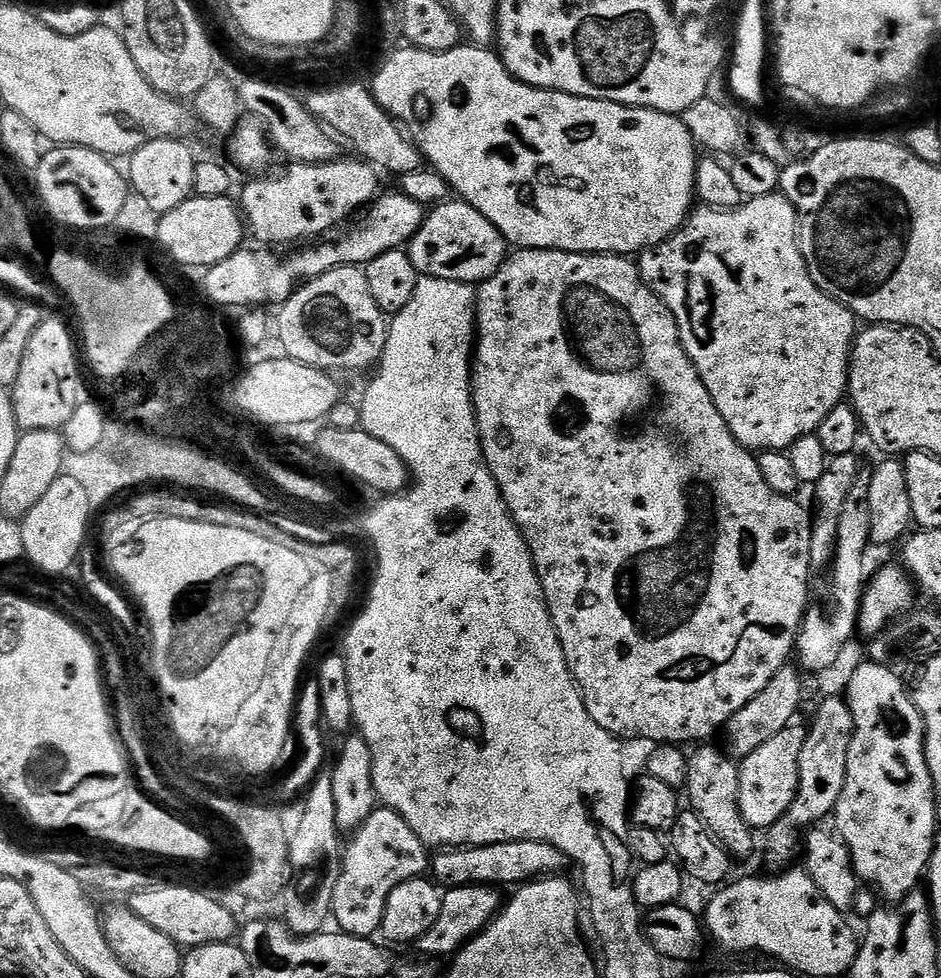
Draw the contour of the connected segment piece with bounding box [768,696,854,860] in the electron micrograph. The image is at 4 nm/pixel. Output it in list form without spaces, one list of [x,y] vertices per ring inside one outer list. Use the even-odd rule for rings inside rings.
[[[832,696],[820,708],[821,720],[813,728],[811,735],[804,744],[800,759],[800,790],[796,801],[786,815],[771,829],[772,841],[768,848],[776,860],[784,860],[788,852],[799,857],[802,852],[802,840],[796,837],[796,832],[803,833],[813,826],[824,822],[836,811],[836,804],[842,798],[842,790],[846,786],[846,766],[854,734],[854,718],[847,699]]]

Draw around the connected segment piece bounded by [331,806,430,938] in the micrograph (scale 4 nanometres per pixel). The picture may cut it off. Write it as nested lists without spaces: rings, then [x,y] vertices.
[[[383,806],[377,807],[349,840],[352,841],[347,841],[343,849],[340,875],[336,877],[331,917],[337,920],[341,932],[372,938],[380,932],[390,894],[402,882],[423,877],[429,871],[430,849],[410,830],[406,818]]]

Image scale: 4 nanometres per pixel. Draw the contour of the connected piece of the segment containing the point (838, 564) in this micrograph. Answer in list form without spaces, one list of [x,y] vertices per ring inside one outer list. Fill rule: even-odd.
[[[850,502],[844,507],[838,524],[838,542],[836,555],[830,565],[832,571],[832,600],[825,602],[821,608],[809,607],[804,615],[804,625],[800,628],[800,637],[796,640],[796,652],[799,667],[805,673],[824,672],[840,660],[844,647],[858,632],[860,606],[864,592],[869,584],[868,548],[872,538],[872,511],[866,502]]]

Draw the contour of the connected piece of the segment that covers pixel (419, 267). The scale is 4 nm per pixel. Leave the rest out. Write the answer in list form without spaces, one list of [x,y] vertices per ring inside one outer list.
[[[456,198],[447,204],[435,205],[427,213],[426,223],[406,248],[416,271],[424,276],[450,282],[466,282],[473,286],[485,284],[510,259],[510,245],[504,235],[474,206]]]

